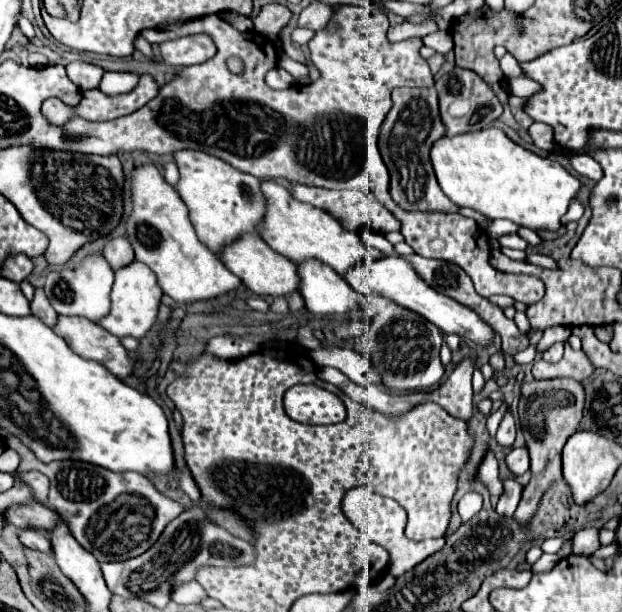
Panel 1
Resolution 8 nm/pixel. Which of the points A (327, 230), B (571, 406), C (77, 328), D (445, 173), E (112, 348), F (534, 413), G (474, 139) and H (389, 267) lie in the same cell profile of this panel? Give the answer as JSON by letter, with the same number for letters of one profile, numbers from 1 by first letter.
{"A":1,"B":2,"C":3,"D":4,"E":3,"F":2,"G":4,"H":5}

